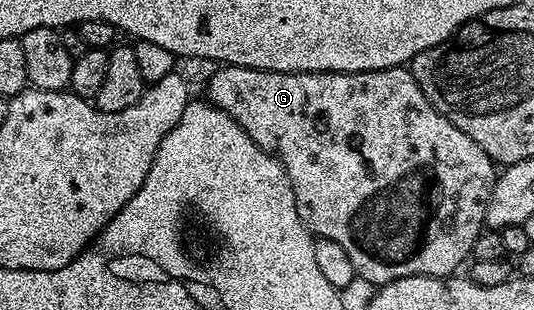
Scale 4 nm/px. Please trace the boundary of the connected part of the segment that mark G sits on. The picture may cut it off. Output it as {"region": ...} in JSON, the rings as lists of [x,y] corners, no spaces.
{"region":[[[221,65],[214,69],[217,70],[209,77],[209,104],[231,115],[231,119],[235,119],[239,127],[243,127],[243,131],[251,135],[259,148],[280,161],[287,179],[291,181],[291,191],[295,191],[295,207],[299,211],[299,219],[310,233],[339,243],[339,247],[347,251],[347,259],[351,259],[358,277],[369,280],[376,287],[404,277],[448,277],[456,274],[460,270],[457,268],[470,260],[475,239],[486,228],[485,212],[499,173],[483,147],[479,147],[479,143],[475,143],[471,135],[459,131],[455,123],[448,121],[429,102],[408,68],[376,69],[366,73],[276,73],[238,65]]]}

